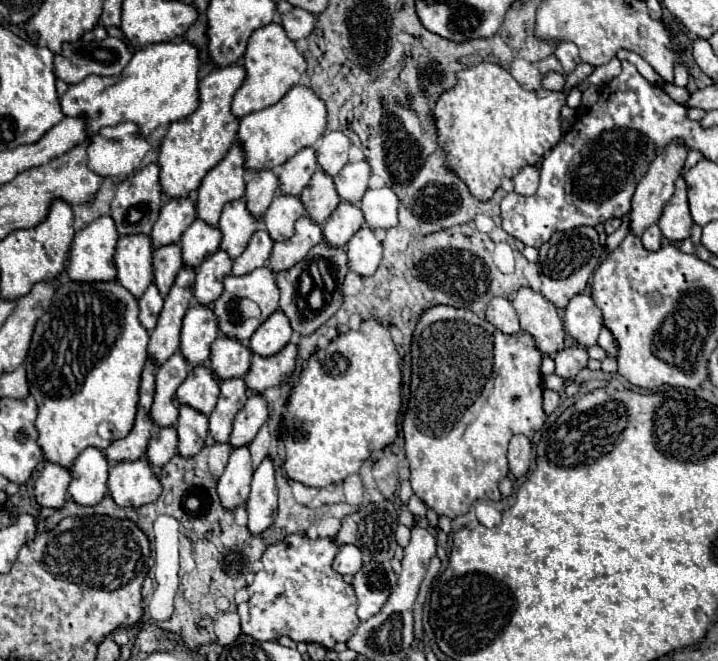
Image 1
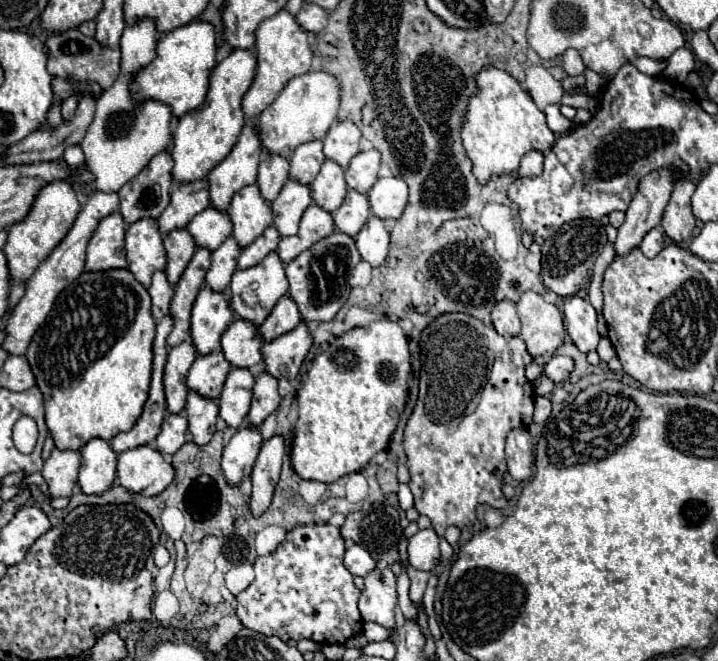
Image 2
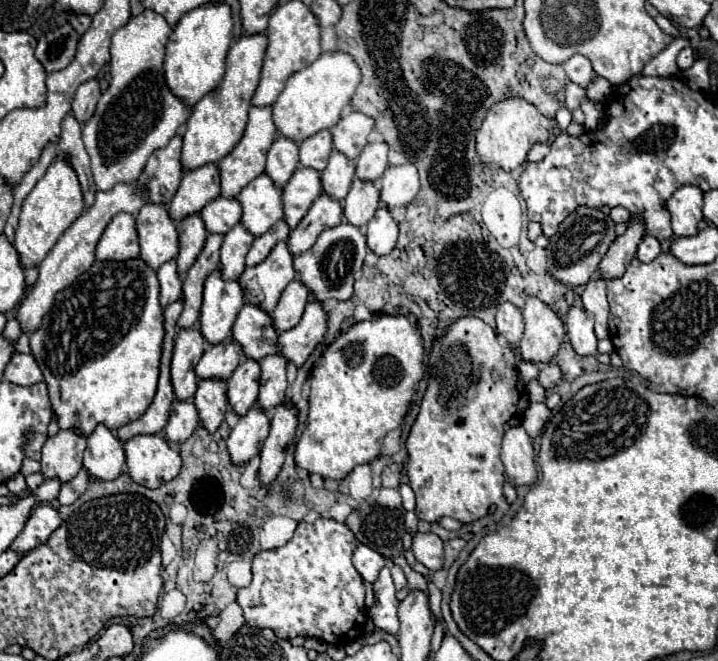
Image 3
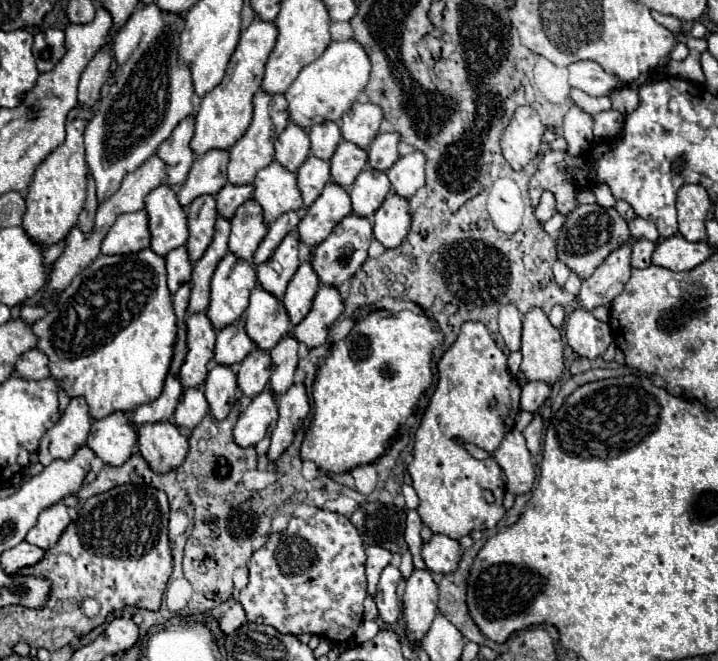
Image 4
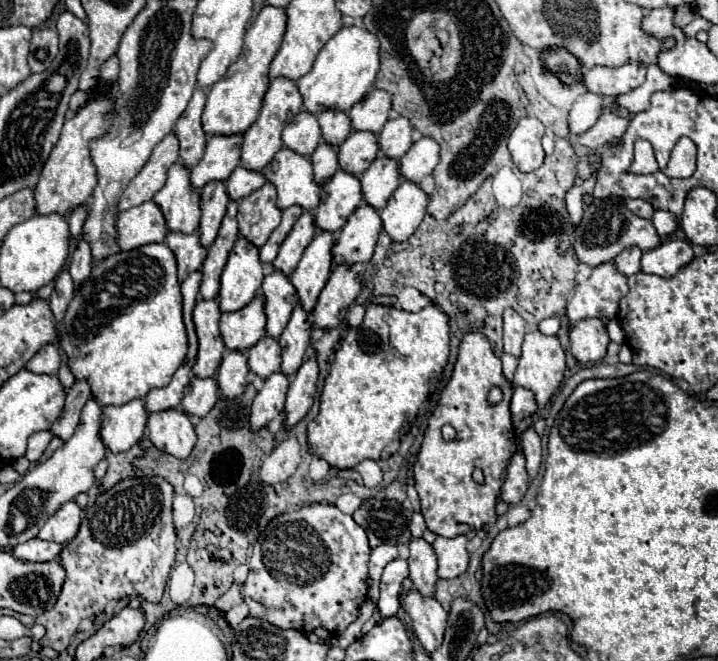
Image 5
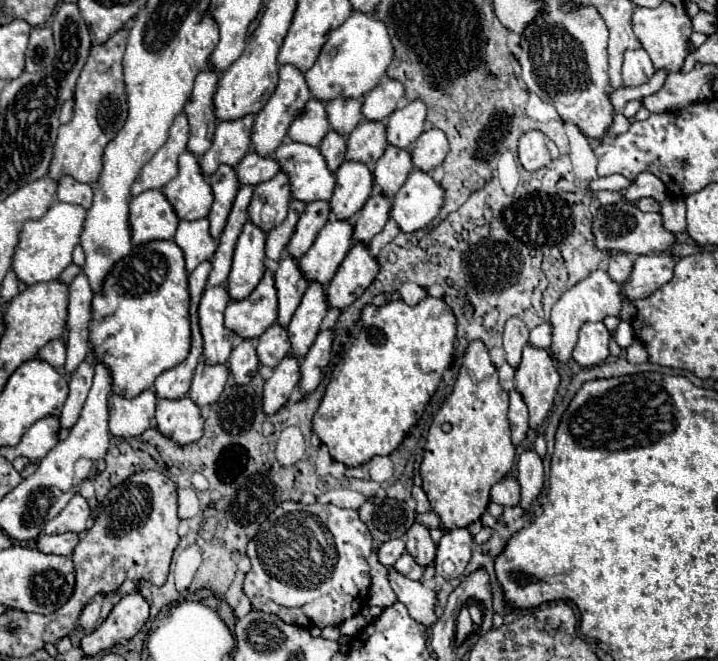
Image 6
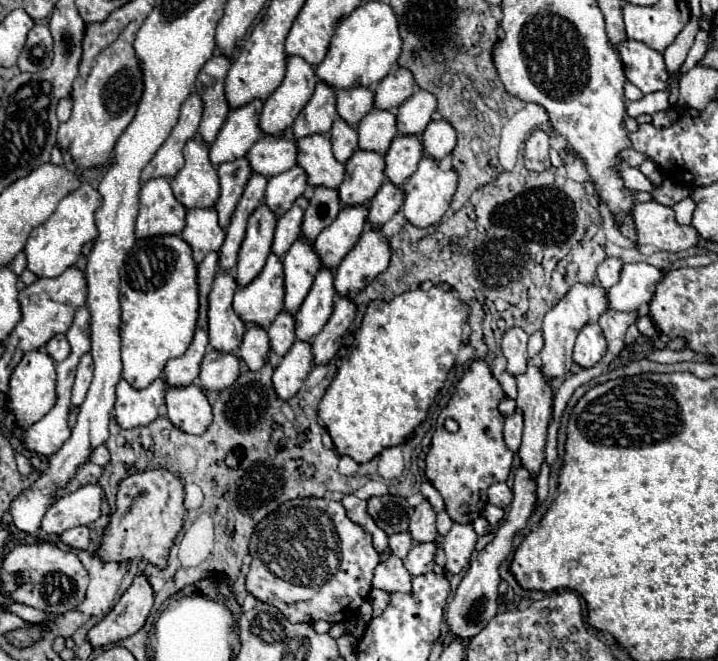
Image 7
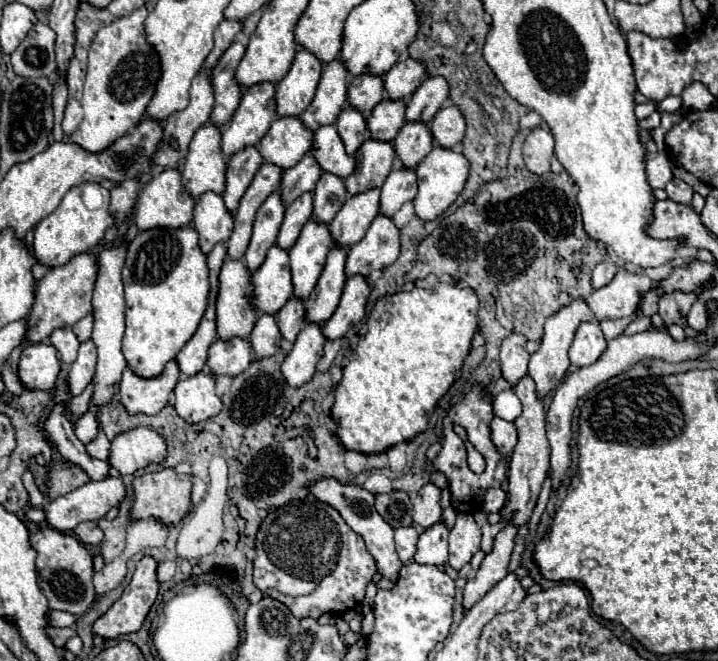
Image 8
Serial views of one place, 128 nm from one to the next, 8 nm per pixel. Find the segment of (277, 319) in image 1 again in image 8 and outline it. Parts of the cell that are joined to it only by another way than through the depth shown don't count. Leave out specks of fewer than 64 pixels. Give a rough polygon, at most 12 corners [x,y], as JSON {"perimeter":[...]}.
{"perimeter":[[380,190],[350,196],[330,222],[336,246],[364,238]]}

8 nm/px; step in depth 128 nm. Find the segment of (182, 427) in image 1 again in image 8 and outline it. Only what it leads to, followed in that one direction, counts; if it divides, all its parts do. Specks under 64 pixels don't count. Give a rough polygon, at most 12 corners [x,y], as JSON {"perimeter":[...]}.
{"perimeter":[[262,314],[250,334],[256,358],[280,350],[276,316]]}

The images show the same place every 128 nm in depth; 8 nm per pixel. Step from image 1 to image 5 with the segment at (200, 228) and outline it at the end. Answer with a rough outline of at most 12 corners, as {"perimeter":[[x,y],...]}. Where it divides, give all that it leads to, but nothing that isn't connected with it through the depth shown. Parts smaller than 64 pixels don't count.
{"perimeter":[[238,166],[226,180],[228,196],[240,200],[266,184],[262,172]]}

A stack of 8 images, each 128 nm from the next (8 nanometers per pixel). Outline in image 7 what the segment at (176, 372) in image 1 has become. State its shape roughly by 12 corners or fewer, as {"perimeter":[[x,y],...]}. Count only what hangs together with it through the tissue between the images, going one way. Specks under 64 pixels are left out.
{"perimeter":[[220,270],[210,292],[210,344],[240,348],[246,324],[232,308],[238,284]]}

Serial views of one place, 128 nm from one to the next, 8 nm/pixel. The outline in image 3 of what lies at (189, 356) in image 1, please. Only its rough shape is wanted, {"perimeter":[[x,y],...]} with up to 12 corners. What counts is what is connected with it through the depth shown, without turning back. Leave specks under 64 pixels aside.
{"perimeter":[[240,282],[204,284],[200,332],[210,344],[224,342],[242,306]]}

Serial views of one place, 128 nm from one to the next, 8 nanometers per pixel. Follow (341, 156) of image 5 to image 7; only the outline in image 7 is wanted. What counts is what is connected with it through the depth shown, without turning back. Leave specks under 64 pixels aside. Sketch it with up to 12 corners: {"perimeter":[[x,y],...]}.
{"perimeter":[[372,110],[358,124],[360,150],[386,154],[396,114]]}

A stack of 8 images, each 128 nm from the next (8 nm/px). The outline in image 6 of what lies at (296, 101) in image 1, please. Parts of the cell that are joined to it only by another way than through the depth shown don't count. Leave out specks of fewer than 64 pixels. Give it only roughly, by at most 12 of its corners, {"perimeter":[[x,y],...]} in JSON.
{"perimeter":[[354,12],[306,72],[312,96],[362,98],[394,46],[384,22]]}

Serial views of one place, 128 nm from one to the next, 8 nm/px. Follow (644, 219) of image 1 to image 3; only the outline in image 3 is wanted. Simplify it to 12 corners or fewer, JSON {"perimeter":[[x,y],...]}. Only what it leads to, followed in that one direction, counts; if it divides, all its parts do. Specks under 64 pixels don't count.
{"perimeter":[[632,216],[626,234],[614,240],[598,266],[602,280],[620,278],[644,238]]}

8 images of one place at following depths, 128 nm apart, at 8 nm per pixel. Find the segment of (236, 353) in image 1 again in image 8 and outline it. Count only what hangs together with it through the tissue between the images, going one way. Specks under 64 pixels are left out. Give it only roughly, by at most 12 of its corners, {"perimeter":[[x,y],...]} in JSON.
{"perimeter":[[310,218],[290,248],[294,296],[314,290],[334,240]]}

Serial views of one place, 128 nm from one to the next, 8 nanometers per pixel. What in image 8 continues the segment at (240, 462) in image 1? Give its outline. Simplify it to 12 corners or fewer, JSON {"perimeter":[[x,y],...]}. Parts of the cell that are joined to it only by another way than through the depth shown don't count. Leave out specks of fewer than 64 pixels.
{"perimeter":[[306,324],[282,364],[290,386],[314,376],[326,338],[320,324]]}

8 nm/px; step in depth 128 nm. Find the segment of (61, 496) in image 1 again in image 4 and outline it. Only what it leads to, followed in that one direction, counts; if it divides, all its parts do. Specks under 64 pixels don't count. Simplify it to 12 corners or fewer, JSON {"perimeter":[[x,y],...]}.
{"perimeter":[[72,398],[38,446],[44,466],[86,444],[90,412]]}

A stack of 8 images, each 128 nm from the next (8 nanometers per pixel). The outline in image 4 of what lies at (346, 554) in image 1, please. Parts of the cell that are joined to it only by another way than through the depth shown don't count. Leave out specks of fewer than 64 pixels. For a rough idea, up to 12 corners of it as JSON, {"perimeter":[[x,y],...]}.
{"perimeter":[[368,546],[368,594],[376,594],[380,572],[390,564],[392,552]]}

